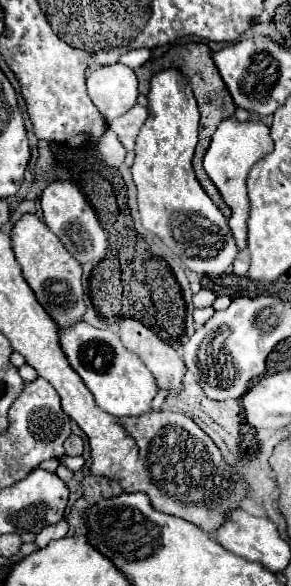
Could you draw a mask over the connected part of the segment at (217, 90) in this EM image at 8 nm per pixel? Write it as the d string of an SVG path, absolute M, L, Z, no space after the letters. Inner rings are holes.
M186 42L186 44L172 46L162 58L152 60L152 62L146 62L142 68L138 68L138 70L136 70L136 76L138 76L138 88L140 88L140 92L146 94L148 88L150 88L150 78L152 78L156 72L160 72L162 68L170 68L170 66L178 68L178 70L186 76L186 80L190 82L190 86L192 86L192 90L194 90L194 96L196 96L196 100L198 100L198 108L200 108L200 124L202 124L202 128L200 128L200 142L198 142L198 146L196 146L196 154L194 154L194 160L192 160L196 178L198 178L200 186L204 188L204 192L210 196L210 200L212 200L212 202L220 208L220 212L228 218L228 216L230 216L230 208L224 204L220 192L216 190L216 186L212 184L212 180L208 178L208 174L204 172L204 168L202 168L202 158L204 158L204 154L206 154L206 150L208 150L208 146L210 146L210 140L212 140L214 130L218 128L218 124L220 124L222 120L234 116L236 106L234 106L234 102L232 102L232 96L230 96L228 88L224 88L226 84L224 84L222 76L218 74L218 68L214 66L210 48L208 48L204 42Z

